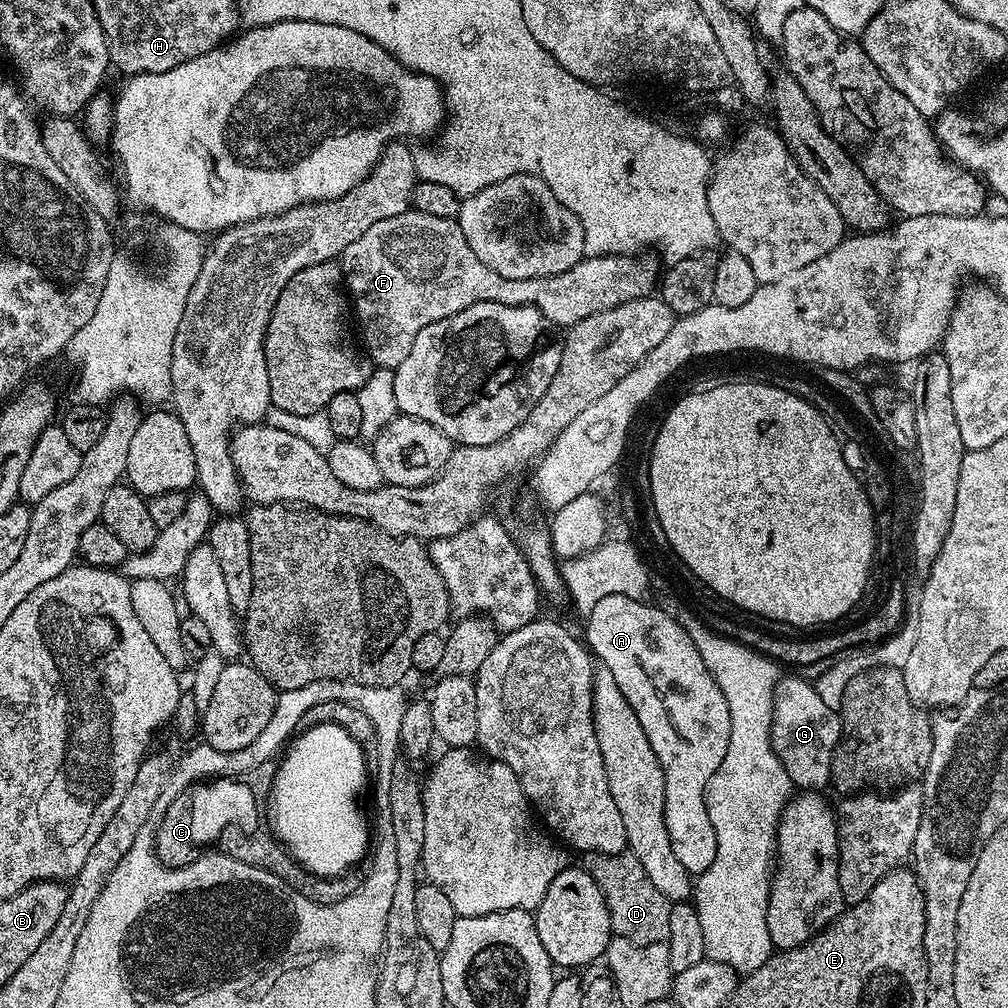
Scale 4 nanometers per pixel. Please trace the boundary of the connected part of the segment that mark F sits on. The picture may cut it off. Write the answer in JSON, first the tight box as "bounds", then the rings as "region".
{"bounds":[338,210,658,370],"region":[[[409,210],[394,218],[374,222],[374,226],[370,226],[358,242],[350,242],[350,246],[346,246],[338,263],[344,272],[344,286],[354,309],[363,351],[376,368],[394,370],[404,361],[406,354],[410,354],[410,346],[414,346],[414,338],[423,328],[434,322],[442,322],[442,318],[450,318],[466,310],[466,306],[474,306],[478,302],[537,308],[557,329],[567,330],[573,324],[582,322],[582,318],[590,318],[590,314],[602,314],[602,310],[647,296],[657,287],[658,272],[656,276],[654,261],[640,259],[644,258],[589,256],[562,274],[546,278],[502,278],[502,274],[494,274],[494,270],[490,270],[486,262],[481,262],[474,250],[470,250],[470,242],[466,242],[466,234],[462,234],[456,220],[434,218],[434,214]]]}

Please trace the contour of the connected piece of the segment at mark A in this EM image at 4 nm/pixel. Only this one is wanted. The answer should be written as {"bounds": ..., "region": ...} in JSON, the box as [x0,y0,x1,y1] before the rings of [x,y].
{"bounds":[583,594,730,877],"region":[[[610,594],[610,598],[602,598],[602,602],[590,610],[585,624],[588,625],[584,628],[583,639],[589,653],[603,668],[610,670],[610,674],[614,674],[618,690],[626,694],[626,702],[630,702],[634,714],[638,714],[638,722],[642,722],[642,730],[646,730],[646,738],[650,738],[654,754],[658,754],[658,762],[666,778],[664,817],[672,849],[678,862],[686,866],[689,876],[698,877],[710,870],[710,862],[714,862],[716,853],[716,835],[704,791],[714,770],[718,770],[718,766],[722,766],[722,758],[726,758],[726,746],[730,746],[730,706],[726,706],[726,694],[722,694],[712,672],[706,670],[700,648],[694,646],[687,630],[655,603]]]}

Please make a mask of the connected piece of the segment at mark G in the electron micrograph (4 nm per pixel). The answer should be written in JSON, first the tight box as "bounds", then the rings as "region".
{"bounds":[772,675,842,790],"region":[[[781,675],[772,699],[772,748],[797,789],[820,790],[831,781],[834,754],[841,739],[842,721],[822,702],[815,683],[807,684],[800,676]]]}

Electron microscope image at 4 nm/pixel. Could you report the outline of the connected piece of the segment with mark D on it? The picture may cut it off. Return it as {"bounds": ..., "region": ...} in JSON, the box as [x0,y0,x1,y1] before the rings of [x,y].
{"bounds":[582,850,672,944],"region":[[[627,850],[618,854],[585,852],[582,860],[584,871],[590,874],[590,878],[594,878],[594,882],[598,882],[606,898],[612,930],[616,936],[635,944],[659,944],[667,941],[672,904],[654,887],[654,882],[646,878],[646,870],[642,870],[642,862],[638,862],[634,853]]]}

